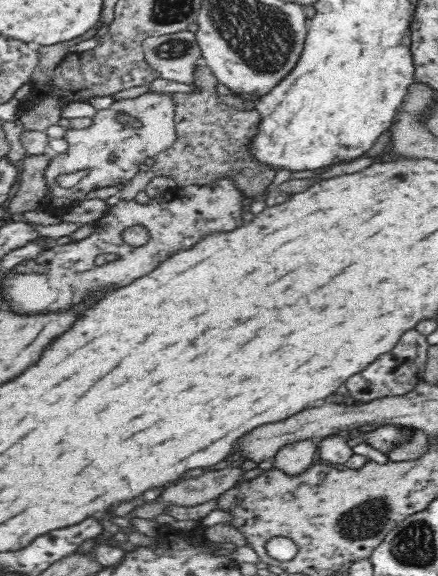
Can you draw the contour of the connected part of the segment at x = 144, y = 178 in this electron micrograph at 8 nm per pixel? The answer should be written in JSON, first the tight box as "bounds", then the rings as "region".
{"bounds":[117,62,277,201],"region":[[[201,62],[196,69],[194,86],[199,87],[197,93],[173,94],[176,104],[175,124],[176,142],[154,158],[154,167],[147,172],[137,175],[119,190],[117,196],[124,201],[132,201],[140,191],[145,191],[152,179],[159,176],[172,176],[177,185],[186,186],[206,185],[216,181],[222,175],[232,177],[245,197],[258,196],[260,192],[272,185],[277,175],[274,166],[264,164],[254,156],[252,141],[258,135],[260,114],[256,109],[241,111],[222,104],[215,92],[217,77],[211,69]]]}

